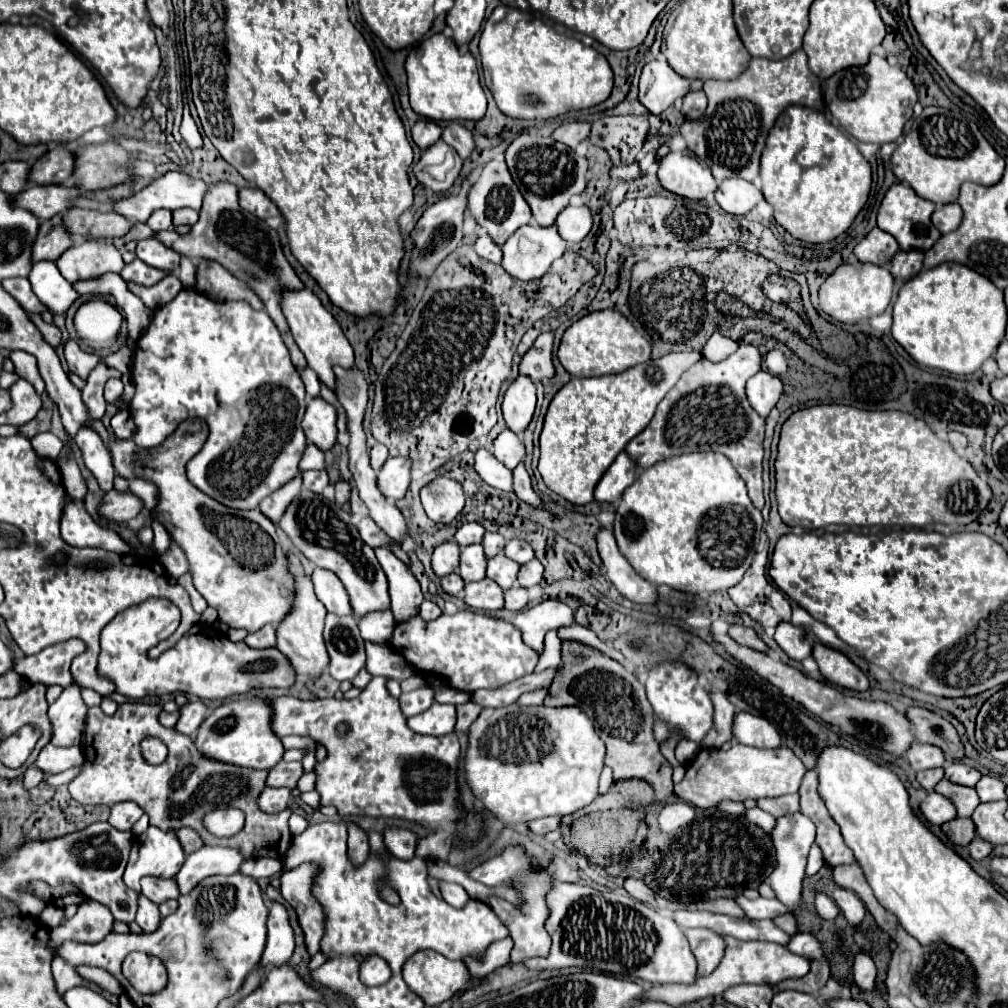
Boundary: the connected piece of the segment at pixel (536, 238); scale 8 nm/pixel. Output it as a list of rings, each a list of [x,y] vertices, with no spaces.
[[[528,224],[528,226],[518,228],[500,248],[502,248],[502,268],[510,276],[514,276],[516,280],[530,282],[530,280],[542,278],[550,270],[552,262],[558,260],[566,252],[568,244],[560,238],[556,226],[542,228],[542,226],[536,226],[536,224],[534,226]]]

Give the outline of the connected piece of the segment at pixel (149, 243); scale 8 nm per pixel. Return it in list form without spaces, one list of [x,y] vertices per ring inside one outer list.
[[[146,238],[138,242],[136,248],[136,256],[146,262],[152,268],[164,270],[164,272],[176,272],[178,264],[180,264],[180,254],[176,254],[174,250],[166,248],[162,242],[158,242],[156,238]]]

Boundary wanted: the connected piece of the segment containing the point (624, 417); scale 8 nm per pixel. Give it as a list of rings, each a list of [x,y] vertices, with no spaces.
[[[672,352],[626,372],[600,378],[570,378],[546,412],[540,434],[538,472],[544,484],[564,500],[584,506],[592,502],[594,486],[626,444],[652,420],[656,406],[674,388],[682,372],[702,358],[700,352]]]

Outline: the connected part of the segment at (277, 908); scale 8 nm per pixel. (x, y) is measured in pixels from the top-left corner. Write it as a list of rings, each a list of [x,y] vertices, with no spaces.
[[[272,902],[268,916],[268,940],[258,966],[266,970],[282,966],[290,960],[292,952],[294,952],[294,932],[288,922],[286,908],[278,902]]]

